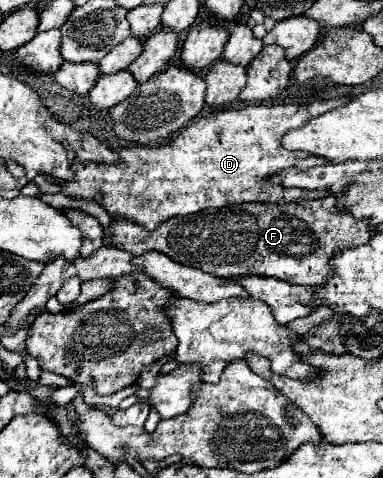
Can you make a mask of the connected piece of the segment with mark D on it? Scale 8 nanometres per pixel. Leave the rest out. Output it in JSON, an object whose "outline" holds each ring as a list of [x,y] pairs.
{"outline":[[[350,99],[314,101],[310,105],[248,105],[244,109],[222,109],[208,117],[192,119],[168,143],[112,147],[118,155],[118,163],[106,165],[72,157],[70,167],[74,179],[60,181],[50,175],[46,175],[46,179],[58,183],[64,195],[94,201],[104,207],[112,219],[132,219],[148,231],[154,231],[172,217],[192,215],[202,209],[220,209],[232,203],[288,203],[326,197],[324,191],[284,189],[266,179],[288,167],[310,169],[314,165],[324,165],[326,161],[314,159],[314,155],[286,151],[280,139],[290,129],[298,129],[302,123],[346,101]]]}

